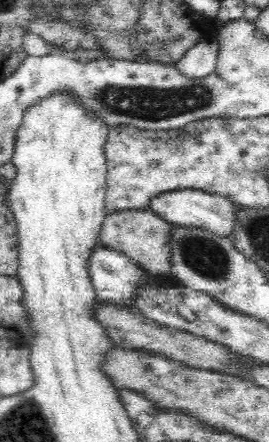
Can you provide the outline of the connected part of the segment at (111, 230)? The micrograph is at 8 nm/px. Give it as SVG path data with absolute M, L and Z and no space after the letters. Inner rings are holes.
M149 208L145 211L117 211L107 214L97 243L137 261L138 267L144 269L148 274L152 273L152 277L156 276L167 280L168 283L176 283L175 278L171 275L170 263L168 263L171 254L170 232L171 224L161 220Z

